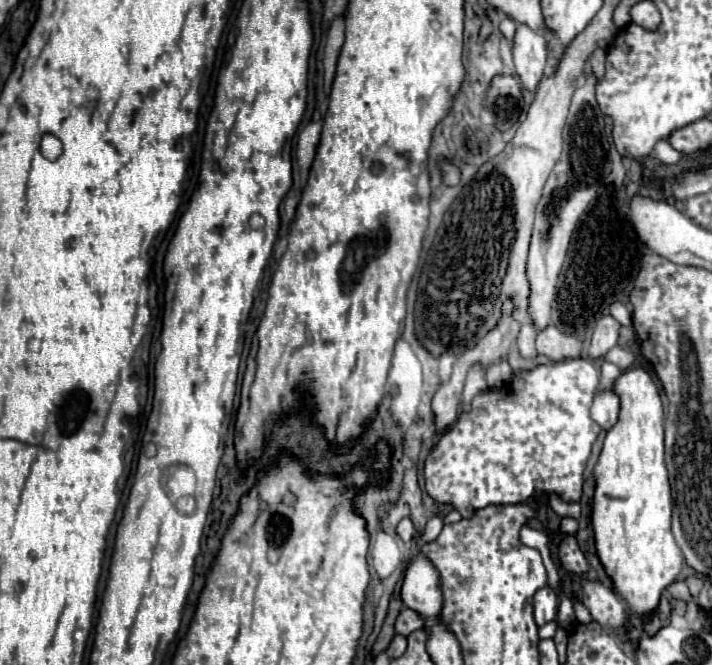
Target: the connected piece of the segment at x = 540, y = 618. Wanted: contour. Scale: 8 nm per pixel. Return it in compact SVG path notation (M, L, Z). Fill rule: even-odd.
M542 587L534 595L534 619L542 627L548 621L554 621L558 615L558 595L552 587Z

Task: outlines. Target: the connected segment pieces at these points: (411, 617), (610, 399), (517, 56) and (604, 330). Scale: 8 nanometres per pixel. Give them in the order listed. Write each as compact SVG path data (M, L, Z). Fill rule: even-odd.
M404 607L396 619L396 633L402 633L402 635L410 635L412 631L422 629L422 627L424 627L422 615L414 609L408 609L408 607Z
M612 389L596 391L592 403L592 419L602 429L612 429L614 423L618 421L618 413L620 413L620 397Z
M518 25L514 37L514 65L526 91L536 91L548 61L546 37L526 25Z
M606 315L606 317L598 319L590 347L588 347L588 355L592 359L604 357L618 343L618 337L620 337L620 323L614 317Z

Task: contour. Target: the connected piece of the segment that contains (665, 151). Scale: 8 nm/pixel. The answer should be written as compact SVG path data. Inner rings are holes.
M660 141L654 147L654 157L662 159L668 165L674 165L674 163L678 163L682 159L682 151L676 151L668 141Z

